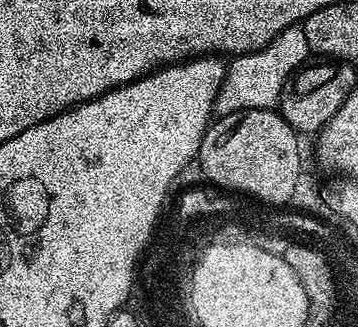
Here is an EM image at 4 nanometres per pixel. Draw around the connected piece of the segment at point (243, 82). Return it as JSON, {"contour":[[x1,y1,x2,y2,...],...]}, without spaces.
{"contour":[[301,25,289,26,280,32,263,50,240,54,229,59,226,75,214,101,214,114,221,116,237,110,273,110,281,103,286,81,293,79,297,71,307,65,312,51,308,36,304,36]]}

